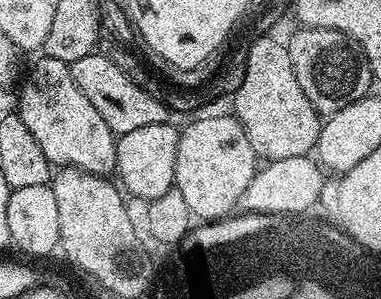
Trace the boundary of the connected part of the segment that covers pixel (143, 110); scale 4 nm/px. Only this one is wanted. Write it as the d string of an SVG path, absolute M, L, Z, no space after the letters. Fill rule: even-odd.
M91 54L80 58L74 64L70 65L72 78L76 86L100 110L100 118L108 122L108 126L118 136L128 134L128 130L140 130L140 126L156 126L157 124L169 124L172 120L172 113L165 104L152 94L148 94L139 84L132 82L116 62L109 60L104 54Z

